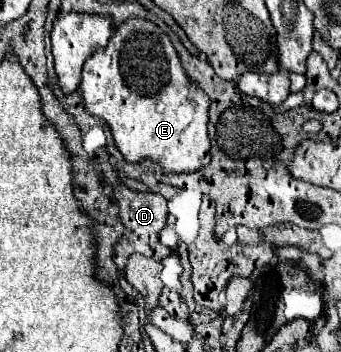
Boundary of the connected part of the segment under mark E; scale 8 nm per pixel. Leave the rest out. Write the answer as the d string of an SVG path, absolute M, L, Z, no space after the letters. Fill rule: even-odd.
M130 19L126 25L114 29L108 47L94 53L84 63L80 95L84 111L102 119L110 131L114 145L128 163L140 163L144 159L156 159L162 173L194 173L210 163L210 139L208 139L208 97L200 89L190 85L186 73L182 73L180 59L164 31L152 21Z

